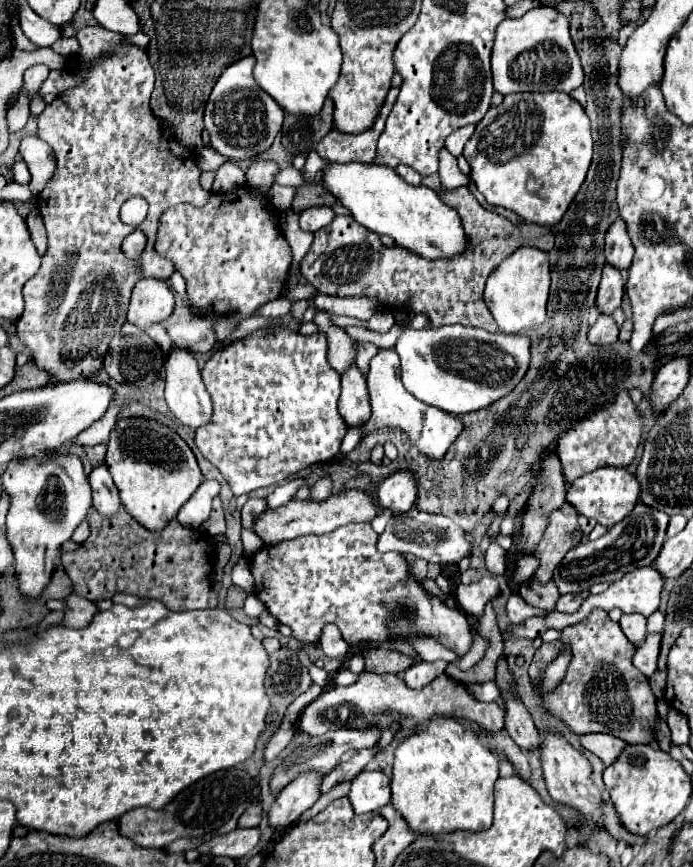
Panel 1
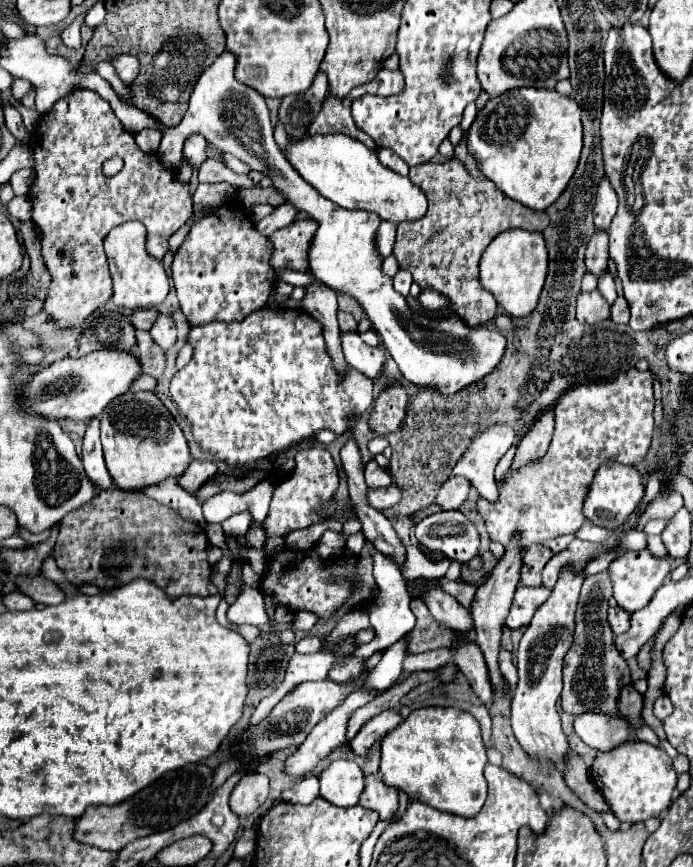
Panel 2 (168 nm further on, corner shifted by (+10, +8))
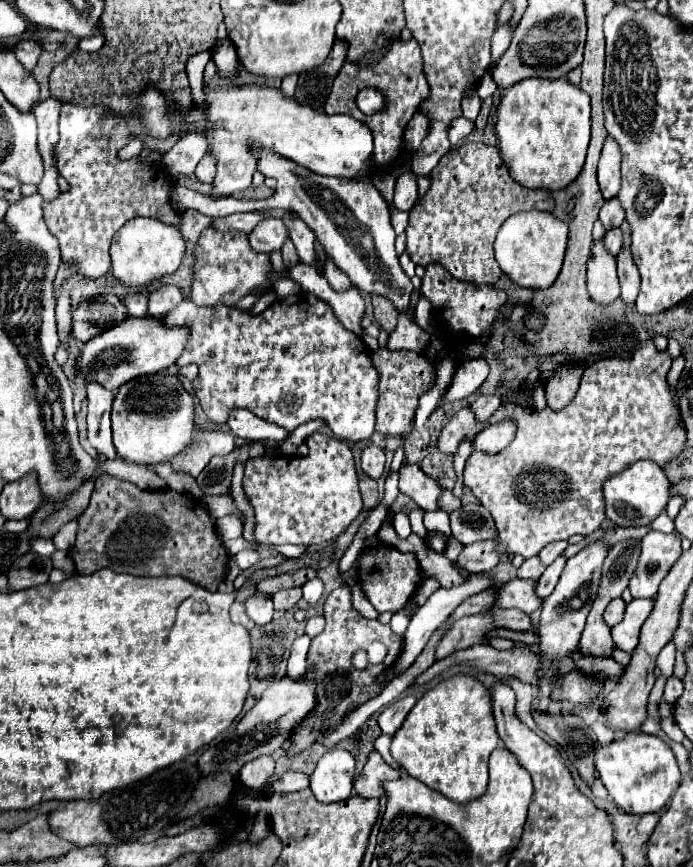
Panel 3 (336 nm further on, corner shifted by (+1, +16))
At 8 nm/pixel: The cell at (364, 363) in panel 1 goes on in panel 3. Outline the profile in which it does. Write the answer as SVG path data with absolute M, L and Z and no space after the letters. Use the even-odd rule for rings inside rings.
M328 258L328 264L326 264L326 274L324 274L324 278L326 278L328 284L330 284L332 288L336 288L336 290L346 290L346 286L350 284L348 276L342 274L342 272L334 266L334 262L332 262L330 258Z

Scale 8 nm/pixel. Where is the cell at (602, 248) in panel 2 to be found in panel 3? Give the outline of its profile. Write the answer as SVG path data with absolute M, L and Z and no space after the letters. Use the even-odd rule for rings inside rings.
M618 200L604 202L604 206L600 208L600 222L602 222L602 226L606 230L622 226L622 222L624 222L624 210L620 208Z

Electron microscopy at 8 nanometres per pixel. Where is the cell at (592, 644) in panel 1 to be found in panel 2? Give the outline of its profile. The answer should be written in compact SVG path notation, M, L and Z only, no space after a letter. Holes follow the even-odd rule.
M609 570L599 574L587 576L583 582L579 606L577 606L577 630L575 640L565 654L565 668L563 668L563 694L561 694L561 708L569 714L583 714L583 712L605 712L605 714L619 714L617 710L617 696L625 684L631 684L629 668L623 656L619 656L613 632L607 624L607 608L609 598L613 596Z

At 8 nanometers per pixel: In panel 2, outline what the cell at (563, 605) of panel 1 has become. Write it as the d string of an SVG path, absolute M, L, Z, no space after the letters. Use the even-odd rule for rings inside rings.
M517 586L515 590L515 598L513 598L513 606L511 612L505 620L505 626L511 630L517 630L521 626L527 626L535 614L535 610L547 600L551 592L545 586L539 588L527 588L527 586Z

